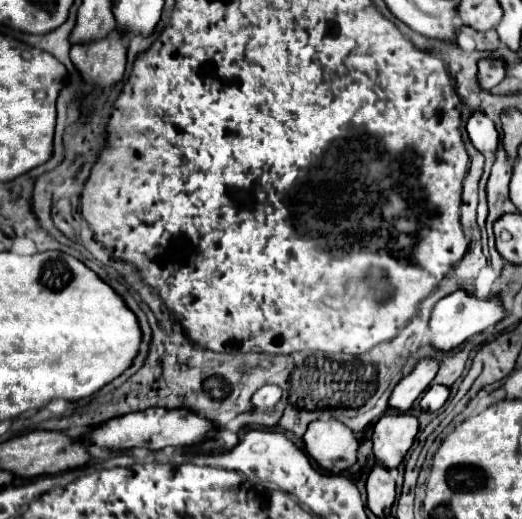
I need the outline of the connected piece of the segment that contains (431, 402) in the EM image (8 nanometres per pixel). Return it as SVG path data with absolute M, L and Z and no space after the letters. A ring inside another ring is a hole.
M431 384L429 390L425 392L425 396L421 398L421 408L427 412L439 410L449 398L449 388L443 384Z

